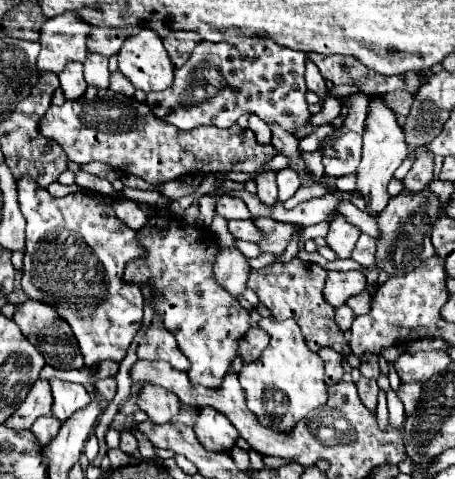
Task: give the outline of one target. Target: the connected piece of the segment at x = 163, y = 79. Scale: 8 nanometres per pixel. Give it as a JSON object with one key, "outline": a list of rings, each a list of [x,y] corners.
{"outline":[[[154,32],[130,36],[118,52],[118,68],[138,90],[144,92],[160,92],[170,88],[174,82],[170,56],[162,38]]]}

